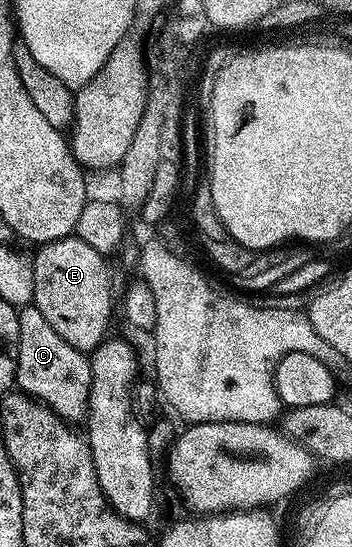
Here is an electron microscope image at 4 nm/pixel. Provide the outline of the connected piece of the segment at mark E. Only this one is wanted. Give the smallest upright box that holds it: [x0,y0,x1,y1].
[32,237,110,352]

